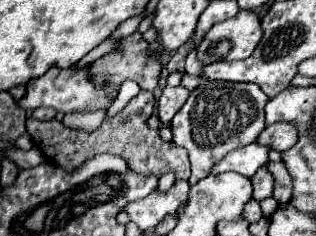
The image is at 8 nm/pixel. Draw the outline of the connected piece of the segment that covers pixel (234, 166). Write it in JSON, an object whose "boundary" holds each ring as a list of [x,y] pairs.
{"boundary":[[[256,142],[242,146],[238,150],[232,150],[230,154],[226,154],[214,168],[210,174],[222,174],[222,172],[238,172],[246,178],[252,178],[252,174],[264,166],[268,162],[268,146],[260,146]]]}

